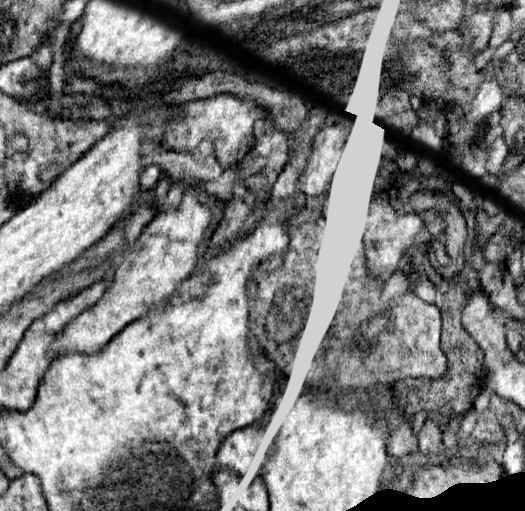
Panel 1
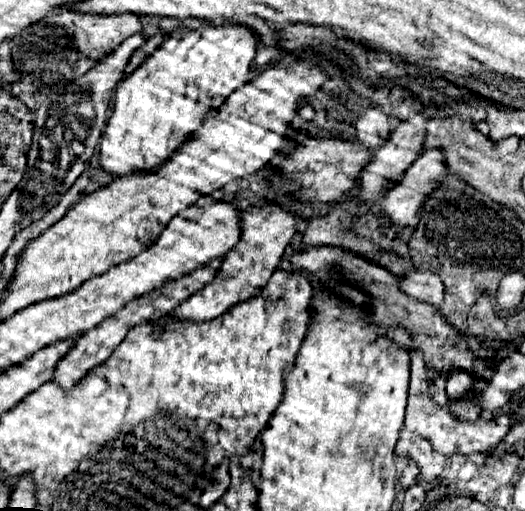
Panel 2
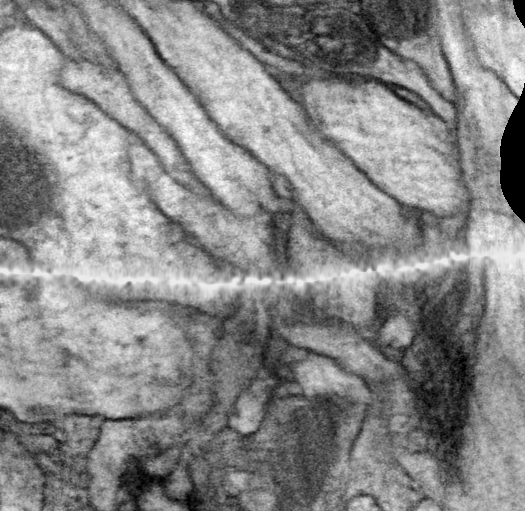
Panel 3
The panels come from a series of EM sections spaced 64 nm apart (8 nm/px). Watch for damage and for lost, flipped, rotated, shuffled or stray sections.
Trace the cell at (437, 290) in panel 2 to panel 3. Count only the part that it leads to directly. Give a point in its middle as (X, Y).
(246, 416)

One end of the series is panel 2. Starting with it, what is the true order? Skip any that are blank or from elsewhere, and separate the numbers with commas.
2, 3, 1

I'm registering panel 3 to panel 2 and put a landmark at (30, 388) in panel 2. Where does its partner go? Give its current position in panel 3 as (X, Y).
(64, 46)

